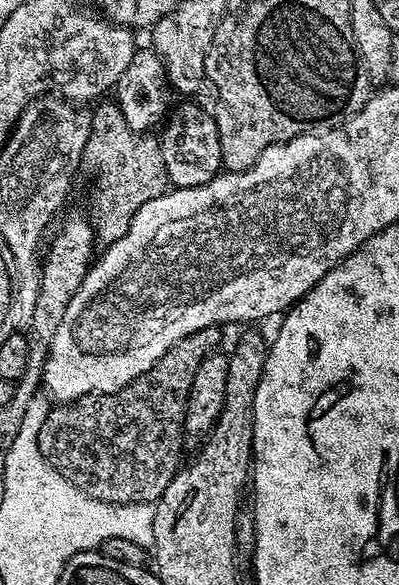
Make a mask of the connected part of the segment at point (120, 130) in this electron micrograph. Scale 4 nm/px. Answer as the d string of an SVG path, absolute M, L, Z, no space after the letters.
M100 102L91 115L91 132L85 145L82 166L95 174L95 188L91 191L91 228L100 240L121 237L133 221L137 209L153 197L161 197L169 190L165 161L159 152L159 140L151 133L136 133L125 125L125 117L118 103Z

